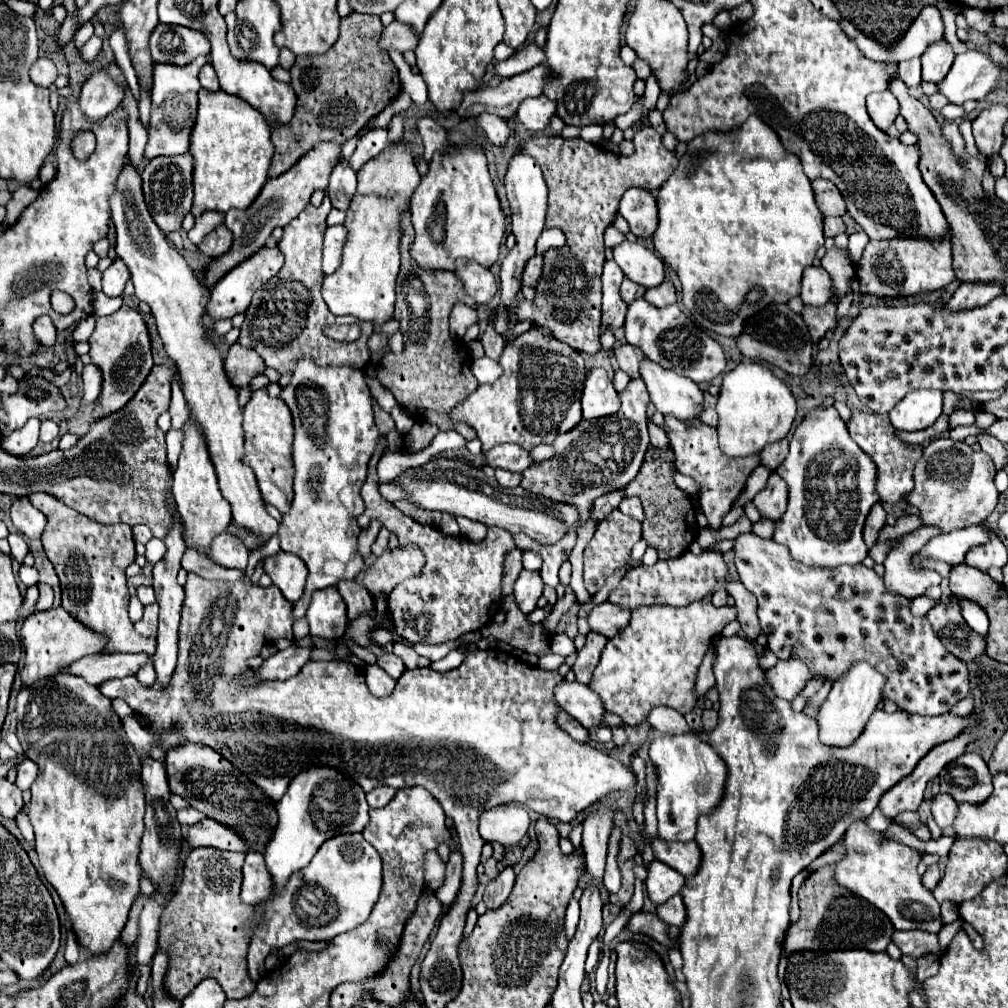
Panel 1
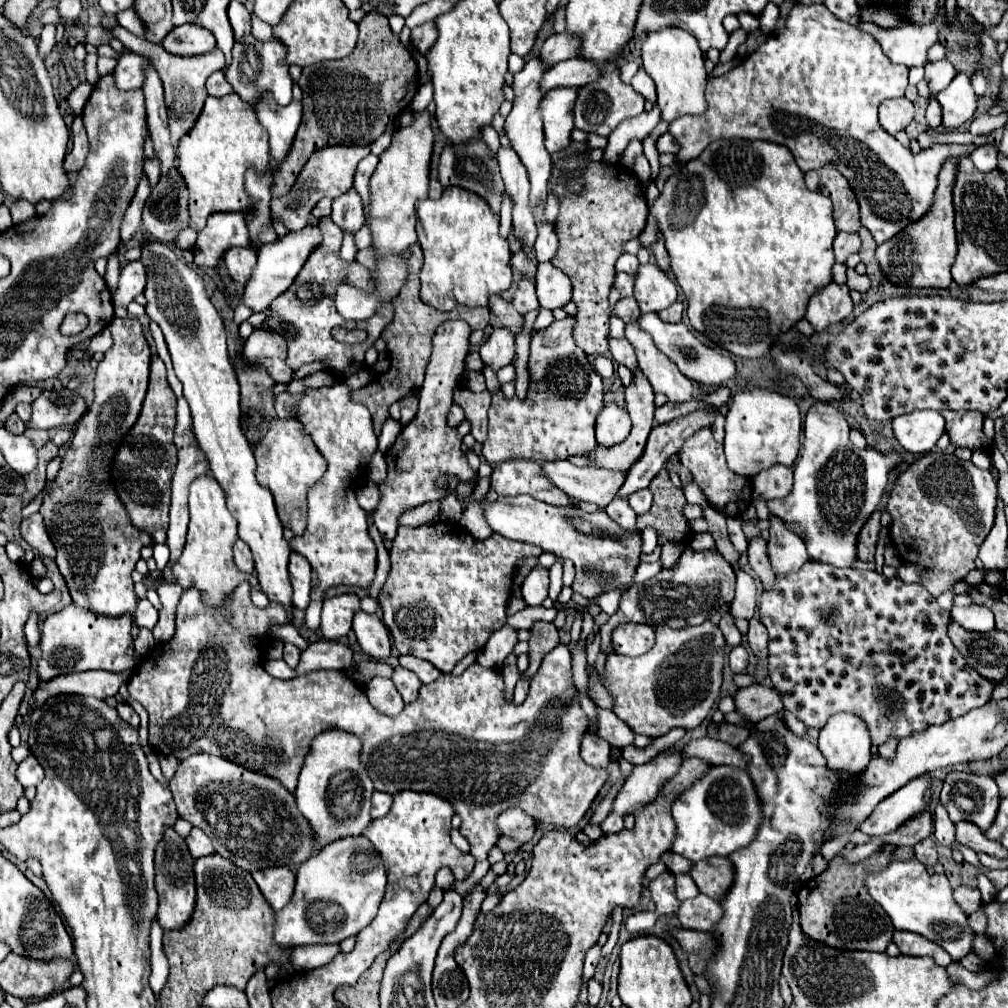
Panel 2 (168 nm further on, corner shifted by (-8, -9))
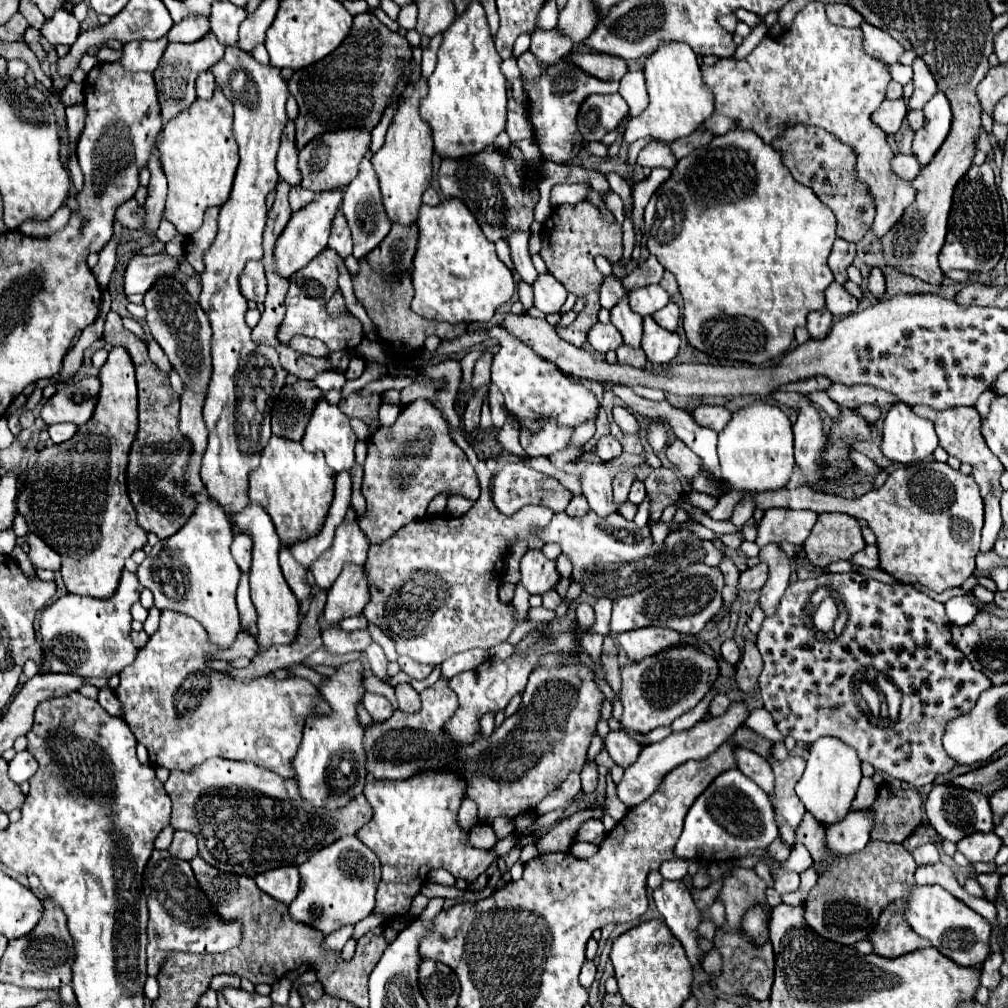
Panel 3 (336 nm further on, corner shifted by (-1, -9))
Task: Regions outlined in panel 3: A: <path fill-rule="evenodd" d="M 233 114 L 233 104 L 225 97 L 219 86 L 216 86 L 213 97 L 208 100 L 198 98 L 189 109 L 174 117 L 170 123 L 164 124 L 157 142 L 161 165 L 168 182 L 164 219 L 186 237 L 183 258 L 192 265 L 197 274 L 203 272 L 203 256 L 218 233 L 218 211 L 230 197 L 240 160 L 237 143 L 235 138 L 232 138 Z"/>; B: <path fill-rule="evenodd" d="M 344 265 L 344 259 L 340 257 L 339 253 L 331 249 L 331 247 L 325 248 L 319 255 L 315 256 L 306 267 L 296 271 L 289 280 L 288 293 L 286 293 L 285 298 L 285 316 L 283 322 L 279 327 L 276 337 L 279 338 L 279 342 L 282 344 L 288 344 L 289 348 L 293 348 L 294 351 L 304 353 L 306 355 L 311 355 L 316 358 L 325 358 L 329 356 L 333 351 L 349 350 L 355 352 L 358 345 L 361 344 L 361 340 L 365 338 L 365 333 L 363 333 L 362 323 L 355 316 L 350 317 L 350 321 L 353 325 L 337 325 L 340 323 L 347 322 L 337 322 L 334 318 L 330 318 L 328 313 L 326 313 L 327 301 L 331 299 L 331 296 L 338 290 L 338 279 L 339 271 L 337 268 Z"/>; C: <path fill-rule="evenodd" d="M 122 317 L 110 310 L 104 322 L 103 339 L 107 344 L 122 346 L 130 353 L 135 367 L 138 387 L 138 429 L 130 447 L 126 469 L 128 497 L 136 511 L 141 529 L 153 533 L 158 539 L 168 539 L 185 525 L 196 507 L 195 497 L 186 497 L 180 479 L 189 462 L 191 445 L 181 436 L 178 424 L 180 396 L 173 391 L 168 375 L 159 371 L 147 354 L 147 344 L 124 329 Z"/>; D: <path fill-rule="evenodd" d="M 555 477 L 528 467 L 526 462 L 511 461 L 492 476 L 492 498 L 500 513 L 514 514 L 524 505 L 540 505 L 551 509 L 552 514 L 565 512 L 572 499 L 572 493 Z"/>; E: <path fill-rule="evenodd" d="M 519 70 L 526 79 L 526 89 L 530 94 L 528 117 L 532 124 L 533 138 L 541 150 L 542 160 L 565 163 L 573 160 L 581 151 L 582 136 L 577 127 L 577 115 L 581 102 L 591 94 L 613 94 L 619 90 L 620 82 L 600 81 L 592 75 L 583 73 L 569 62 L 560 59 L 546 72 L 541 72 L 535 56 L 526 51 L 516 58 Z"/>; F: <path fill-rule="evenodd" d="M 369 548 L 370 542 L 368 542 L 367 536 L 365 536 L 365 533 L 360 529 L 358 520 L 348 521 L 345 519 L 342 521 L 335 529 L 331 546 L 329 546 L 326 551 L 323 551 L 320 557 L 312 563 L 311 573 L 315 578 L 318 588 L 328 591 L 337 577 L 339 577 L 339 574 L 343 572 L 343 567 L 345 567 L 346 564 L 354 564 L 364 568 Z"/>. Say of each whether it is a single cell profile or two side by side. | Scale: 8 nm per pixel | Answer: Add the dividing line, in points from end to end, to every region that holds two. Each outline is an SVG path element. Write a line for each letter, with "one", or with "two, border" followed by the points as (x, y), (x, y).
A: two, border (219, 208), (215, 205), (209, 207), (204, 212), (199, 227), (194, 232), (185, 236)
B: two, border (288, 343), (296, 334), (305, 334), (318, 338), (332, 351)
C: one
D: one
E: one
F: one

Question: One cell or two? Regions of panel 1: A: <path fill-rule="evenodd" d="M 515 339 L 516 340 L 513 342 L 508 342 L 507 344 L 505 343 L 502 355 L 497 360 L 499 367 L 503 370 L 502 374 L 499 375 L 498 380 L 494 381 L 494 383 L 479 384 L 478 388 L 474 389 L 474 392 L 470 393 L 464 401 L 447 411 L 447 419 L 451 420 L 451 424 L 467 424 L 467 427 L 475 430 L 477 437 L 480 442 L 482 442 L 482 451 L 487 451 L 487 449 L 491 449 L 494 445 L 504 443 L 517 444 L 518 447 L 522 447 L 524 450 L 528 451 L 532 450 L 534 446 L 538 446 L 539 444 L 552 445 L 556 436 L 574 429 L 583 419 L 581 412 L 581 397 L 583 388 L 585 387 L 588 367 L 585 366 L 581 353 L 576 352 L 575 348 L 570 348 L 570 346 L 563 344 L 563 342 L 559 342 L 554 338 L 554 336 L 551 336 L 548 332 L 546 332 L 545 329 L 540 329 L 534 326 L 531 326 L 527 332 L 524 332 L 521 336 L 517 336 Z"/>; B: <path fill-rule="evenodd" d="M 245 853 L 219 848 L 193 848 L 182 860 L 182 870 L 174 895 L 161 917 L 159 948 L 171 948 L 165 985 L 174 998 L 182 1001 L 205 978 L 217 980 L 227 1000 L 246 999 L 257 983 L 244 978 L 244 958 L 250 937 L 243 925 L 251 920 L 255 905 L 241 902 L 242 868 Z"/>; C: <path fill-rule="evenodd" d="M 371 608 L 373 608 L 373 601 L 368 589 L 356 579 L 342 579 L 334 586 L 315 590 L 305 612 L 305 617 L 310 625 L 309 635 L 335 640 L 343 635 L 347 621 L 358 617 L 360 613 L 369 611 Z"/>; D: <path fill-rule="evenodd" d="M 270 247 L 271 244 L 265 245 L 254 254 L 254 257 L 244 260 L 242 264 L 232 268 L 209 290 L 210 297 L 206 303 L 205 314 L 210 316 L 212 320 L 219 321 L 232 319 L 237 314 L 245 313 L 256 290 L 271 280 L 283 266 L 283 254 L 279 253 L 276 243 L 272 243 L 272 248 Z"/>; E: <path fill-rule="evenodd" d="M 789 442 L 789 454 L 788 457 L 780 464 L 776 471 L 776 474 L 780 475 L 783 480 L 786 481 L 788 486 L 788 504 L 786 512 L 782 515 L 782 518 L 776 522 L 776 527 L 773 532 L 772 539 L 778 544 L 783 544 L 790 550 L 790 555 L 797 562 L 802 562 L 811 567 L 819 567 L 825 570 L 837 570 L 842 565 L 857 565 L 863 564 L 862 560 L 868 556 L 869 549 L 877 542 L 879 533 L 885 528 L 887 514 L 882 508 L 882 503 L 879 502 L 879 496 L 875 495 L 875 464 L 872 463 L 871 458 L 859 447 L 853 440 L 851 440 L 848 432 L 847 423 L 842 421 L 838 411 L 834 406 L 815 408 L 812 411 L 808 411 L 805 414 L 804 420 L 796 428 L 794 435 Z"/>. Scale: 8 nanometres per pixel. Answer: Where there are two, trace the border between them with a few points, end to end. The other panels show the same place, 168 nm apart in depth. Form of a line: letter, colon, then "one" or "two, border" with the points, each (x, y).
A: one
B: one
C: two, border (336, 585), (335, 588), (345, 604), (346, 614), (349, 619)
D: one
E: two, border (878, 502), (867, 513), (862, 530), (862, 537), (869, 548)

